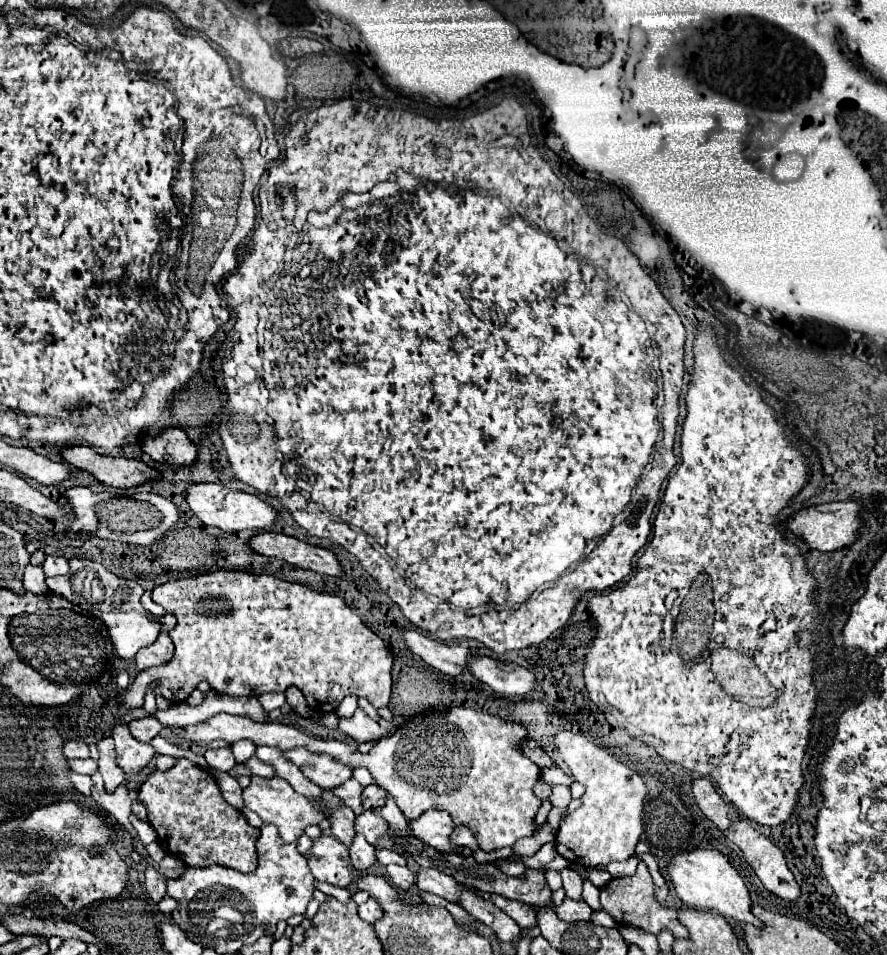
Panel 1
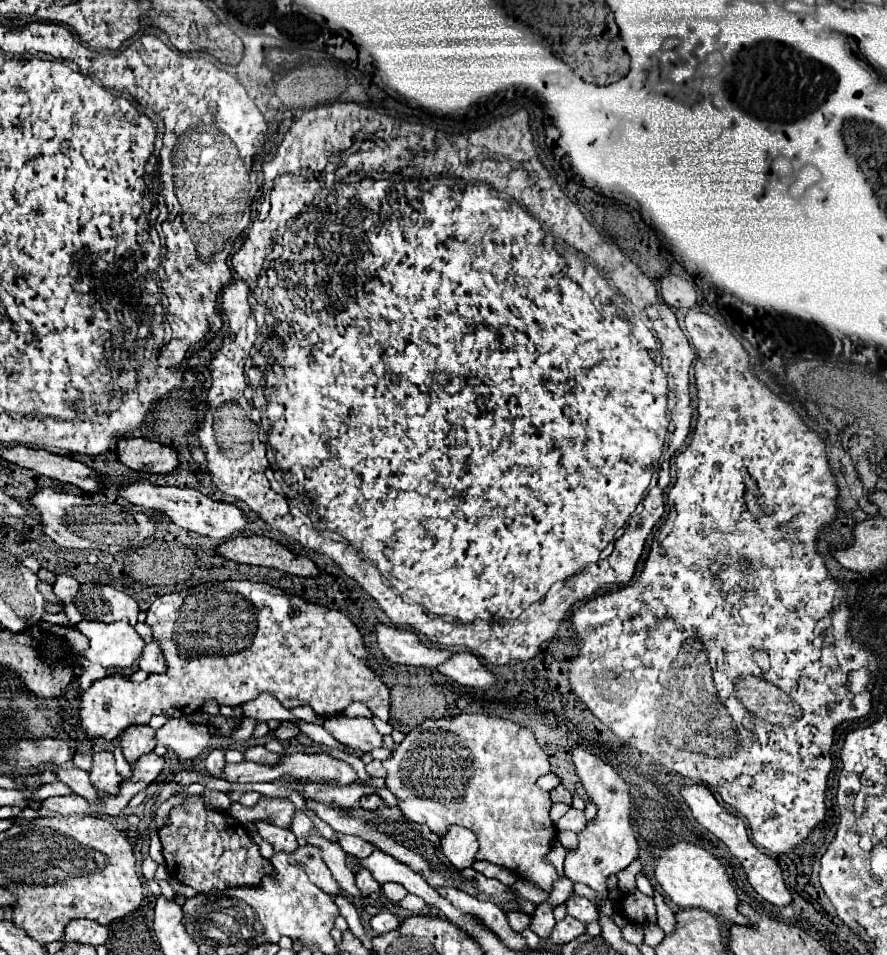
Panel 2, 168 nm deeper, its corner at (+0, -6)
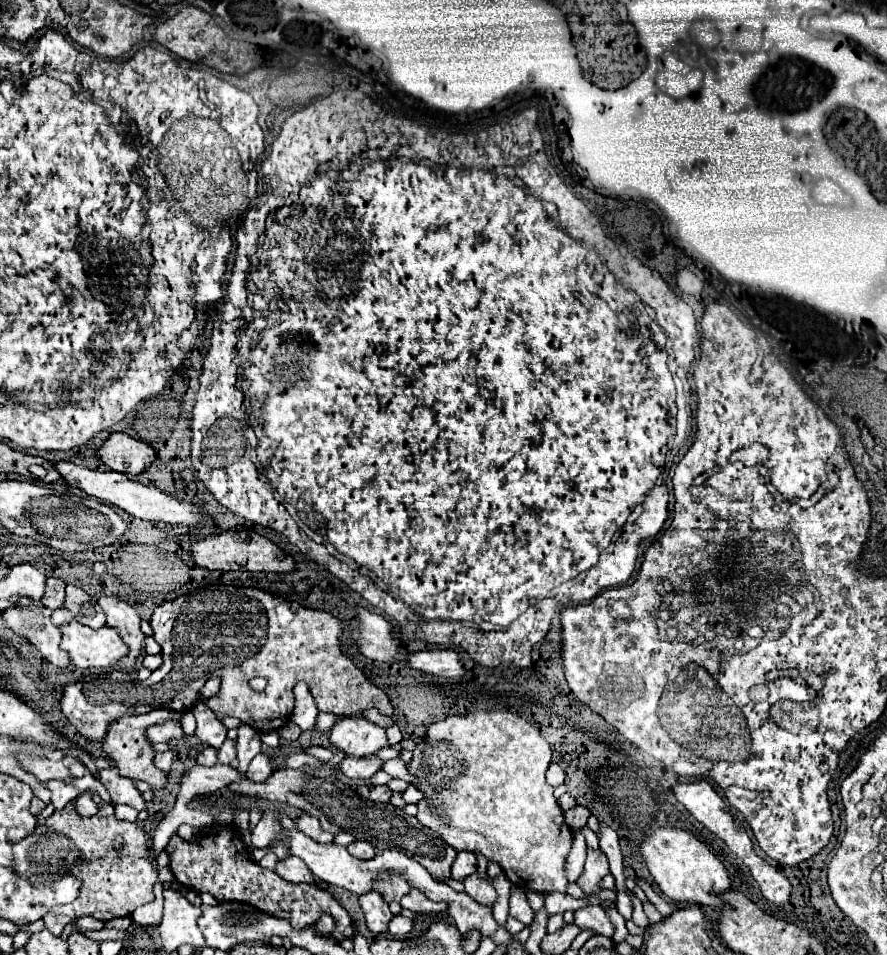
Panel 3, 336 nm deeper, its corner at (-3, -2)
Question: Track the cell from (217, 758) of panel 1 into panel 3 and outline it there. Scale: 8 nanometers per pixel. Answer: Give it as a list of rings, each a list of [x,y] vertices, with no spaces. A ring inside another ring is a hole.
[[[206,747],[206,749],[202,749],[202,751],[198,753],[196,761],[198,761],[200,765],[206,765],[206,767],[212,767],[212,765],[216,765],[216,749],[212,749],[212,747]]]

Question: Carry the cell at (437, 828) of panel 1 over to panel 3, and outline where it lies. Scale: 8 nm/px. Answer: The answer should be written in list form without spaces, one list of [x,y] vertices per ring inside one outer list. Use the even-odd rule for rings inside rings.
[[[460,851],[458,857],[456,857],[456,861],[452,863],[452,869],[450,869],[452,879],[464,881],[472,873],[476,873],[476,855],[468,853],[468,851]]]

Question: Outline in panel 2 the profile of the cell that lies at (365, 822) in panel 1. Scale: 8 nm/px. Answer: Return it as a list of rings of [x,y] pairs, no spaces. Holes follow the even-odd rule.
[[[341,835],[341,837],[339,837],[339,845],[343,847],[345,853],[355,855],[357,859],[365,859],[365,857],[371,855],[373,849],[375,849],[371,843],[363,841],[363,839],[357,837],[357,835]]]

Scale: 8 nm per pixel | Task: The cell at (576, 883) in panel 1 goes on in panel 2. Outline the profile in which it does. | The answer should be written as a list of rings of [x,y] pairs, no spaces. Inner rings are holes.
[[[575,893],[567,899],[567,913],[577,917],[583,923],[591,923],[591,921],[595,921],[599,917],[597,907],[589,899],[585,899],[581,895],[575,895]]]

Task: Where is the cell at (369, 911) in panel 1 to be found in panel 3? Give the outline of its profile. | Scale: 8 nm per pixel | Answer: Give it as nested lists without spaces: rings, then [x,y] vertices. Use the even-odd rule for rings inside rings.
[[[398,915],[398,917],[394,917],[392,923],[390,923],[390,935],[396,937],[396,939],[402,939],[402,937],[406,937],[406,935],[412,931],[412,925],[414,925],[414,921],[412,921],[410,917]]]

